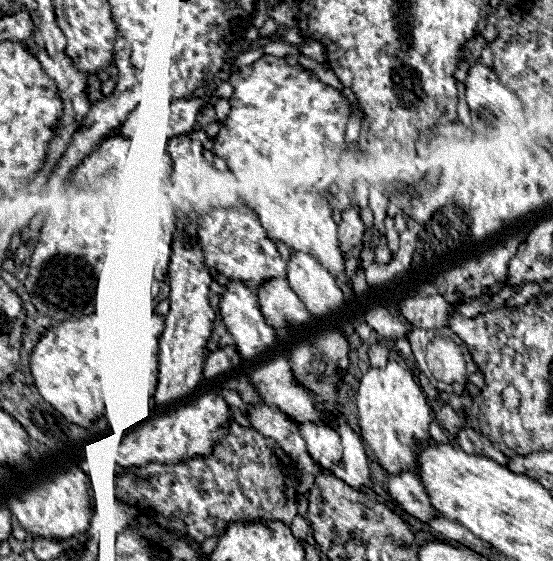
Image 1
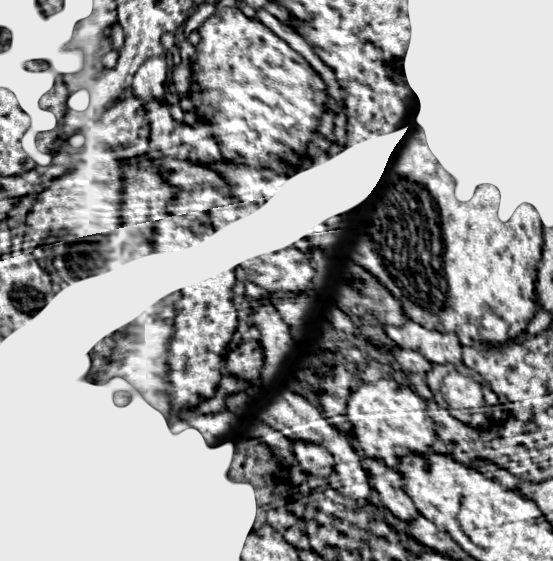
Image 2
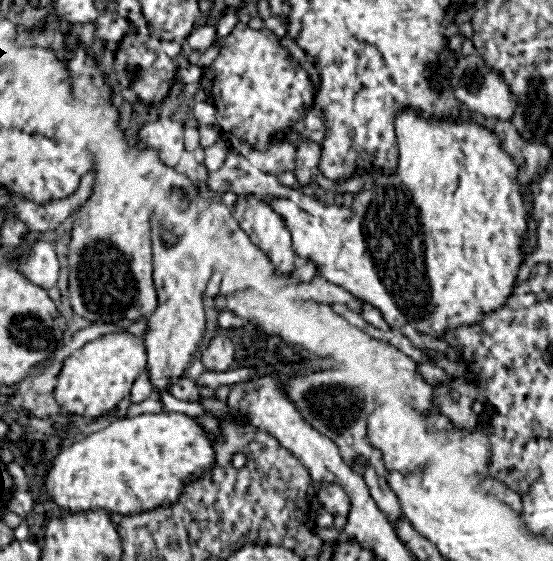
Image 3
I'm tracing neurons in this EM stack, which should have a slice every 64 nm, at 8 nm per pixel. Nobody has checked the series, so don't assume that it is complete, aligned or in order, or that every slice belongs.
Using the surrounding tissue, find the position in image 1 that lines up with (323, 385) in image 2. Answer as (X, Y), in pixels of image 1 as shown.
(340, 371)

